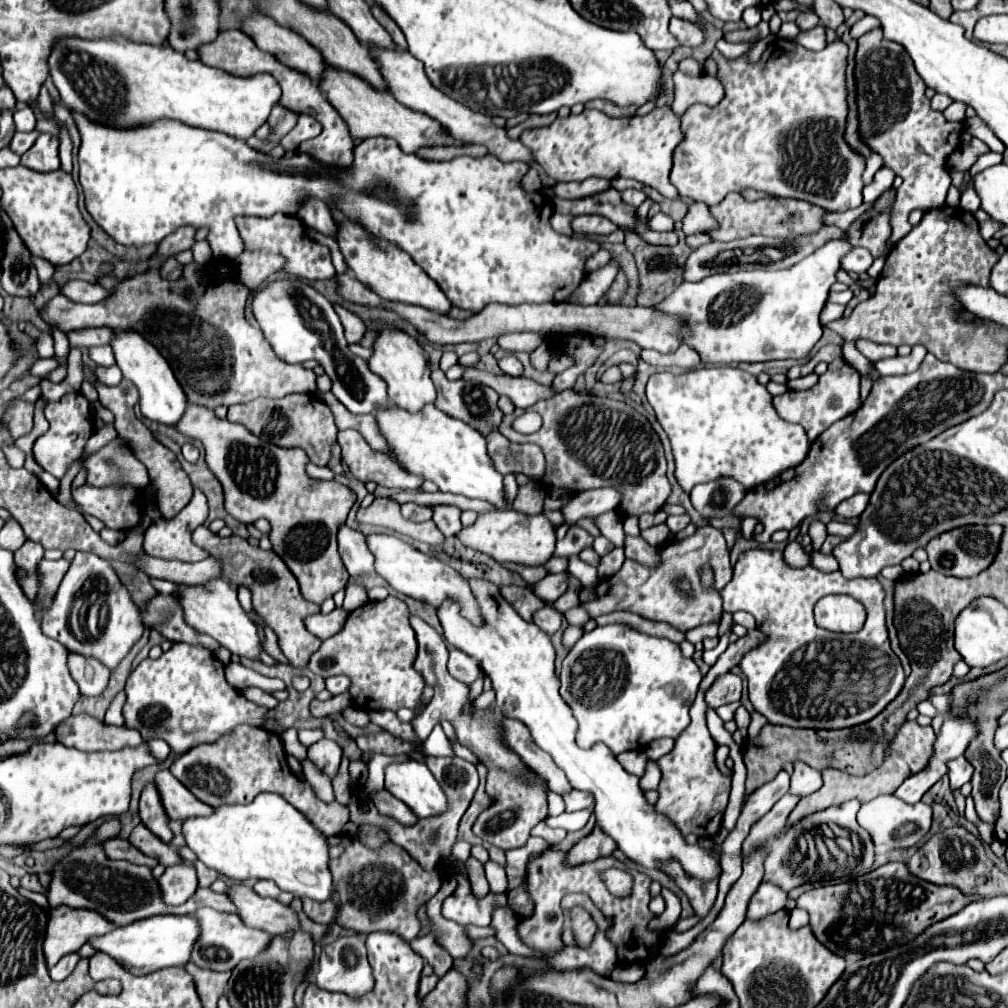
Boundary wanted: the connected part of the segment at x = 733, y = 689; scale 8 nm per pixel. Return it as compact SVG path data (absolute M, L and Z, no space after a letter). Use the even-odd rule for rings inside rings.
M726 673L714 681L714 685L706 691L706 703L712 709L718 709L720 705L740 701L742 695L742 677L734 673Z

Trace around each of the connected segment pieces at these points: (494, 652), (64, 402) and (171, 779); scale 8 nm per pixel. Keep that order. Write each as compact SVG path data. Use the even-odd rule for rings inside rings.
M468 579L476 601L480 603L480 613L484 615L484 625L476 627L470 619L460 615L460 607L450 599L438 609L438 619L444 629L444 639L456 649L478 659L480 669L492 679L496 691L496 707L514 719L520 719L532 733L536 745L544 749L554 763L566 773L574 789L590 791L594 795L596 823L608 833L618 847L636 863L646 869L658 869L662 859L678 859L686 873L698 879L712 879L720 875L720 865L710 855L710 851L698 845L686 845L680 831L662 815L656 815L654 807L646 801L638 777L626 773L616 761L612 751L604 743L596 743L590 749L578 747L574 739L576 719L572 709L560 697L560 681L554 673L554 647L550 637L540 631L534 623L524 621L516 609L500 595L500 587L486 579Z
M68 393L58 403L48 403L46 409L44 409L44 415L46 415L46 419L50 423L50 429L34 441L32 453L34 453L36 463L44 471L54 475L56 479L62 479L68 465L80 457L88 437L94 433L94 421L92 421L90 403L82 393Z
M168 769L158 771L154 783L162 799L162 807L170 819L184 821L188 817L206 817L214 811L212 807L196 799L192 793L188 793L186 787L180 781L176 781L176 777Z

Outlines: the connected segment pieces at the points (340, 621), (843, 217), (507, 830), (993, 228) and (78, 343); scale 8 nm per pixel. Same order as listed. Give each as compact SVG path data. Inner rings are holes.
M334 609L334 611L328 613L328 615L324 615L324 613L310 615L310 617L306 619L306 629L308 629L312 635L316 635L318 639L326 641L326 639L330 639L332 635L336 635L336 633L344 627L346 617L348 617L348 611L344 611L344 609Z
M862 203L860 207L852 209L852 211L844 211L844 213L828 213L824 217L826 225L836 225L840 229L848 229L864 211L868 211L868 207L872 207L872 203Z
M414 615L410 617L410 623L416 631L416 641L418 641L418 657L414 663L416 671L422 675L426 685L434 687L432 701L422 711L422 715L412 721L412 725L414 729L434 729L436 723L448 721L454 727L458 743L468 747L478 757L478 761L488 767L486 793L490 795L492 803L476 817L472 827L474 835L504 851L522 847L528 841L532 827L544 821L548 815L548 783L544 783L544 779L538 773L534 773L530 767L520 763L520 759L516 759L516 755L512 755L512 751L508 751L508 747L500 743L500 731L496 731L496 719L492 719L492 715L488 715L486 709L474 713L470 687L452 679L452 675L448 675L448 667L446 667L448 649L444 639L426 621ZM528 773L534 773L536 779L530 779Z
M988 220L980 224L980 234L982 238L986 240L988 246L996 248L1000 245L1000 241L994 239L994 234L1003 226L1002 223L995 220Z
M86 327L80 331L70 331L66 333L68 341L72 343L72 347L92 347L92 345L108 345L110 337L112 337L112 329L108 327Z

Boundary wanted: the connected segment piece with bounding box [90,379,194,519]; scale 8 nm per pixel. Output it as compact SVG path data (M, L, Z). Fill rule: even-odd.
M92 379L90 383L98 389L100 403L114 413L114 427L116 427L118 435L124 437L128 443L132 443L130 447L136 451L136 453L134 453L136 459L146 465L148 475L150 475L150 481L152 481L152 485L156 487L156 499L158 499L158 509L160 509L162 517L171 519L176 516L176 513L181 511L190 499L192 499L192 491L194 491L194 489L192 489L192 483L190 483L188 475L182 471L176 455L174 455L170 449L166 449L160 441L156 441L156 439L152 437L150 429L148 429L142 421L136 419L136 415L134 415L134 405L138 403L138 391L136 391L136 387L134 387L132 383L128 383L128 381L122 381L122 383L116 385L116 387L106 387L106 385L102 385L102 383L96 383L94 379Z

